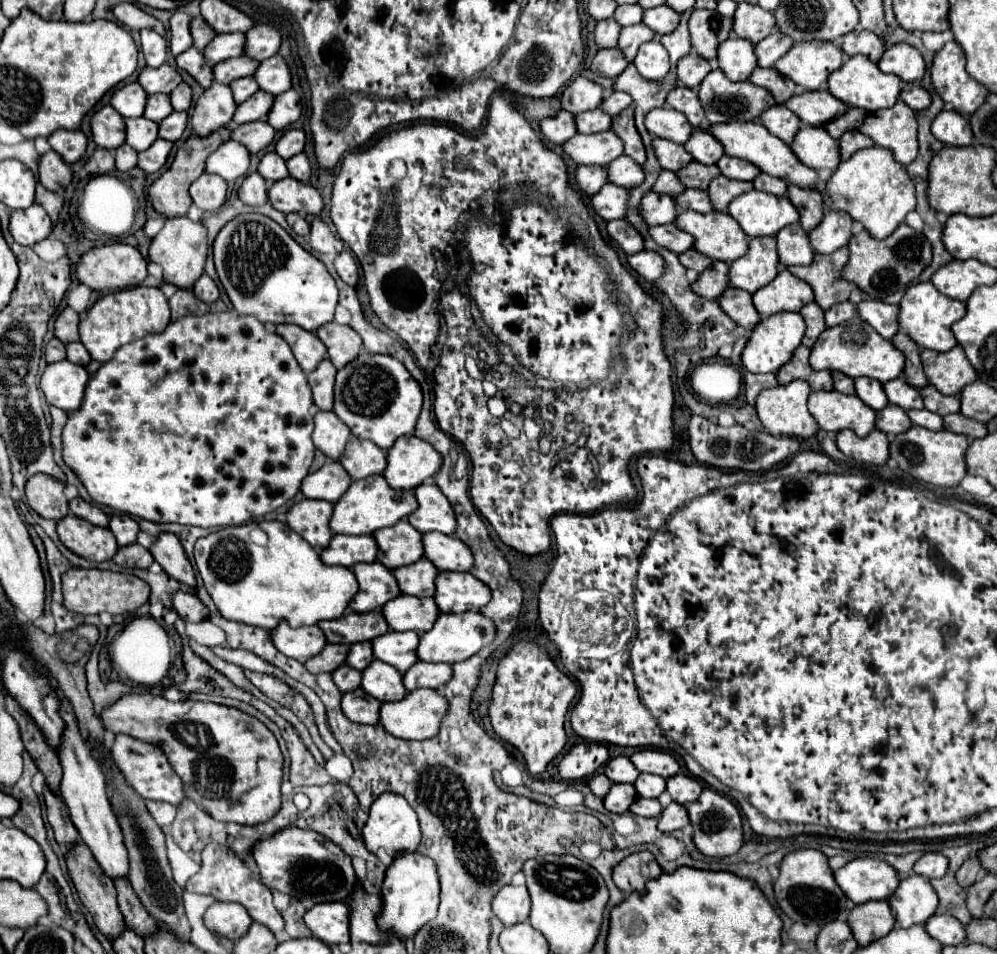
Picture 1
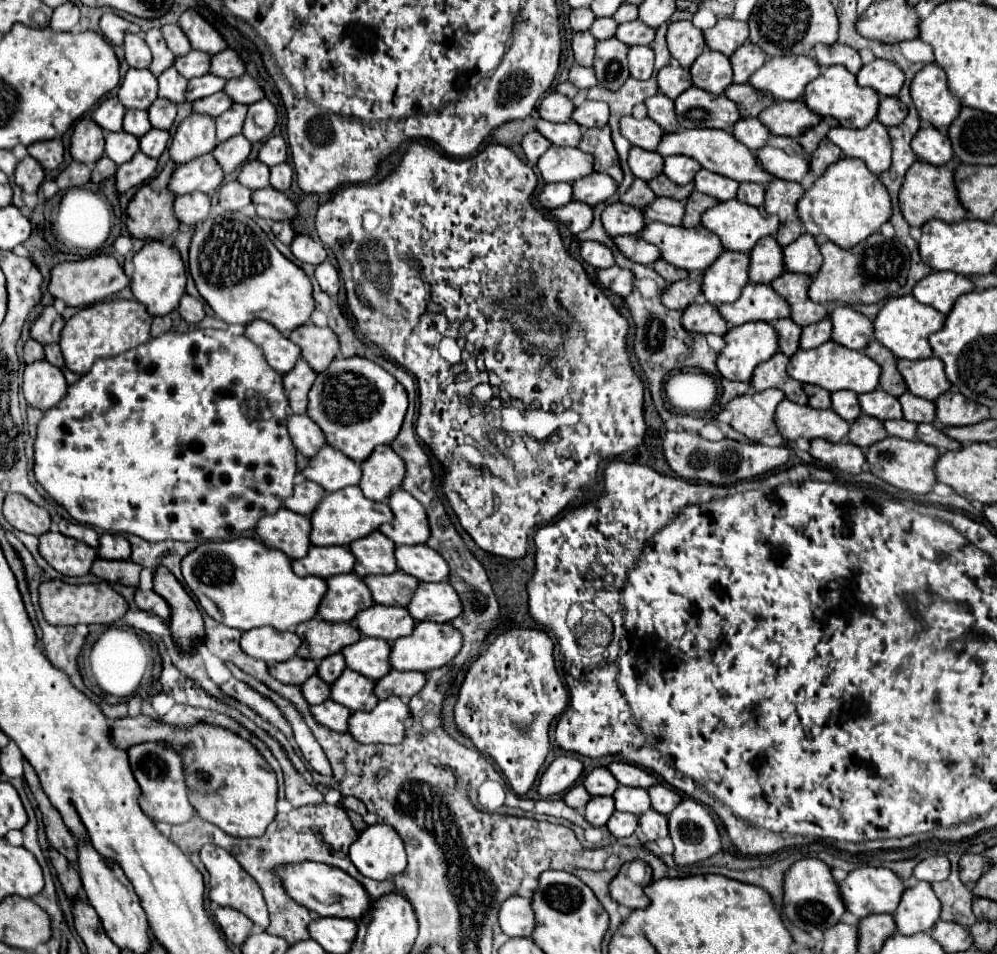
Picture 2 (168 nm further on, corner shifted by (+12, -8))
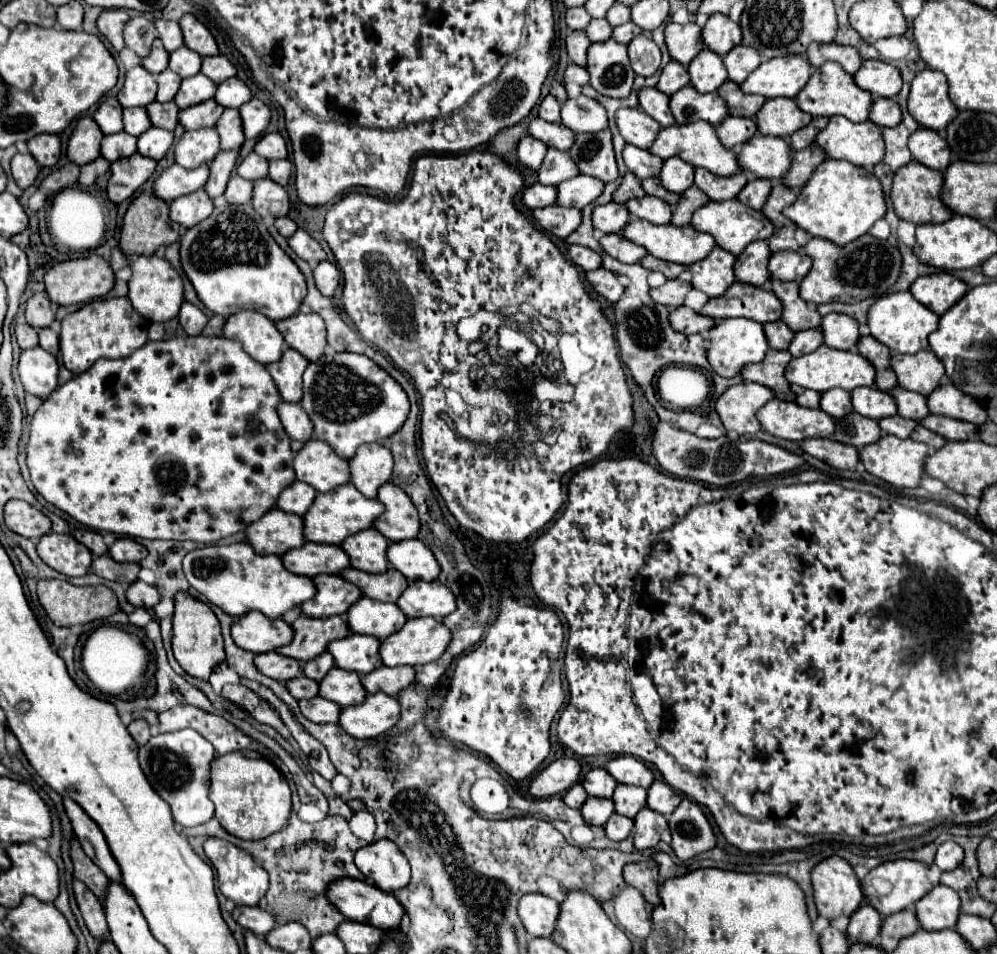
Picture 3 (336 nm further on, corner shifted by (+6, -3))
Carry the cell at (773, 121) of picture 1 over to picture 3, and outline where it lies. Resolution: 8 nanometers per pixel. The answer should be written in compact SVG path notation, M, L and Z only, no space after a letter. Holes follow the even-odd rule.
M729 116L725 124L717 126L717 134L727 148L735 150L735 148L741 148L745 142L749 142L757 134L757 124L753 118Z

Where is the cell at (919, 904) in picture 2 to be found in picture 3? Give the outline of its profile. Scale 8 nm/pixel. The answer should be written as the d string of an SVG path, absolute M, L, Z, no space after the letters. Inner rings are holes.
M933 886L921 900L915 902L915 914L923 930L955 928L959 910L957 892L947 886Z

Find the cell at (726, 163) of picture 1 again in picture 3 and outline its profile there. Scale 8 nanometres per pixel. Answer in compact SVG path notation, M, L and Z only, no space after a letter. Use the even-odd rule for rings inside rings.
M697 168L695 170L695 184L711 198L711 200L731 200L737 198L737 194L741 192L741 188L747 184L747 176L743 172L723 178L723 176L715 176L713 172L705 170L705 168Z

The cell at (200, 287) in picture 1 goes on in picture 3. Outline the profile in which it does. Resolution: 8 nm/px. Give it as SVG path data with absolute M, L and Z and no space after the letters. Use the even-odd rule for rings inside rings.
M185 300L183 306L181 306L181 312L179 312L179 322L181 322L181 326L185 328L185 332L189 336L197 336L205 328L207 316L205 316L205 312L201 308L197 308L195 304Z

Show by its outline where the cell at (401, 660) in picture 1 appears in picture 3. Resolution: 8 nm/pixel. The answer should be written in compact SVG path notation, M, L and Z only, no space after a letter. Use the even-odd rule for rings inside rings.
M351 634L347 638L333 640L333 644L329 644L329 652L333 654L337 668L347 668L359 674L369 674L375 668L383 666L379 646L381 642L373 636Z

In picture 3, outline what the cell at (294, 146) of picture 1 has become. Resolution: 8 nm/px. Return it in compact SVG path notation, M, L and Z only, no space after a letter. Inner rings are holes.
M271 132L265 134L257 144L255 144L255 152L267 160L275 160L275 158L287 158L287 142L279 132Z

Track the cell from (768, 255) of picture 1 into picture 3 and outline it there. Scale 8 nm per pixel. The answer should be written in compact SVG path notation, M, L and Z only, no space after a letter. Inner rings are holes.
M715 246L705 260L689 266L693 272L693 280L691 280L693 288L705 292L709 298L723 296L729 290L729 286L737 280L735 262L737 256Z

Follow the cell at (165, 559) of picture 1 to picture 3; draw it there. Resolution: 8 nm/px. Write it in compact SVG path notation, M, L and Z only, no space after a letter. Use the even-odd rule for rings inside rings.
M177 592L175 596L175 616L173 616L173 654L181 668L197 678L207 680L213 666L225 660L221 626L209 604L189 596L187 592Z

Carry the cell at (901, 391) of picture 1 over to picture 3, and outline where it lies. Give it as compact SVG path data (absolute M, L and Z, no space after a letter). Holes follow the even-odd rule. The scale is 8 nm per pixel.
M855 388L851 392L851 400L855 412L873 420L897 414L897 404L893 402L895 398L887 392L881 392L879 388Z

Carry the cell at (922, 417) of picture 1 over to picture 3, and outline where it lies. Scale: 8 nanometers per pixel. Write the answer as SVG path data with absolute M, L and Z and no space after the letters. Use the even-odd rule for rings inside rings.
M889 416L889 418L881 418L879 426L885 434L893 434L897 438L909 438L909 434L917 426L917 422L901 418L901 416Z

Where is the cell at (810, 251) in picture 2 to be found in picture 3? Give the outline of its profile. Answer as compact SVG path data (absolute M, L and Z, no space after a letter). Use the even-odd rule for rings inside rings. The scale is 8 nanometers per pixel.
M781 250L771 256L771 276L777 280L801 280L813 266L803 250Z

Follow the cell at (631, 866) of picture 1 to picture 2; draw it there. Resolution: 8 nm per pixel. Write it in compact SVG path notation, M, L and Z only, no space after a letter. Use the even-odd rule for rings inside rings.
M625 863L621 867L621 871L617 873L617 877L611 881L609 885L609 891L611 891L611 897L619 903L619 905L625 905L629 909L643 909L649 905L649 897L643 893L643 885L639 883L633 883L627 875L627 869L629 869L629 863Z

